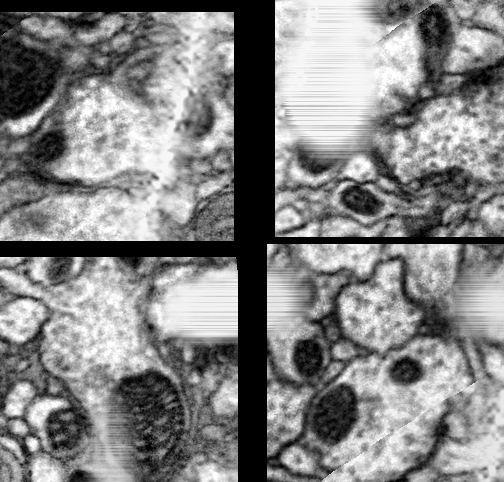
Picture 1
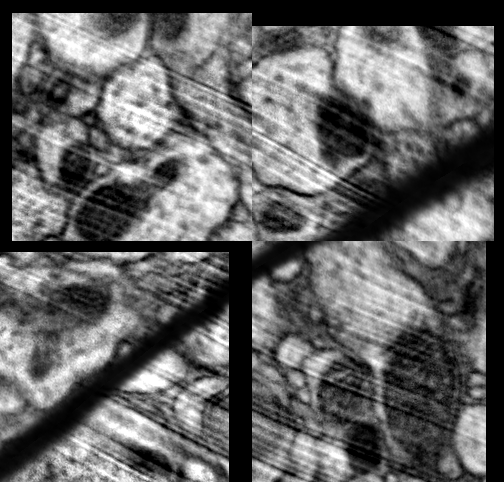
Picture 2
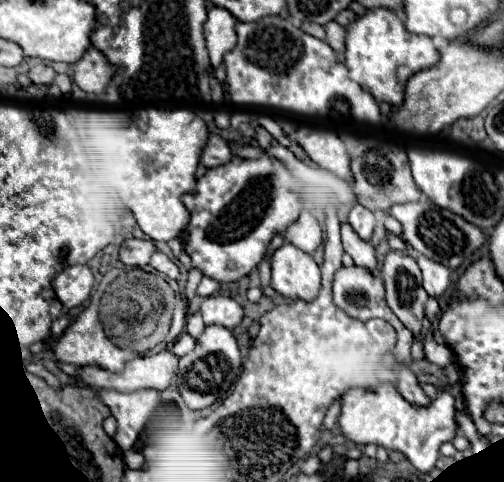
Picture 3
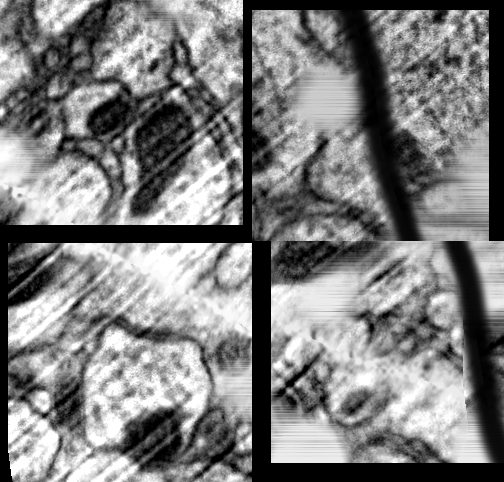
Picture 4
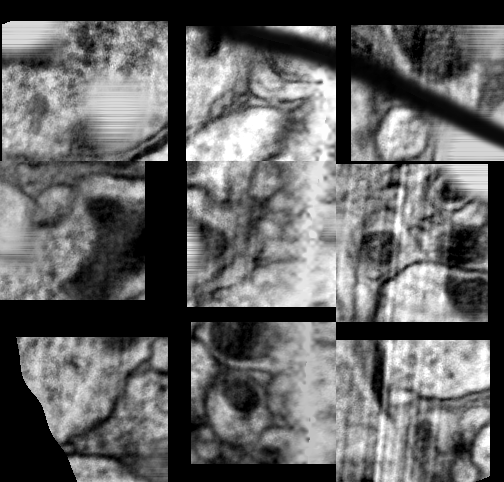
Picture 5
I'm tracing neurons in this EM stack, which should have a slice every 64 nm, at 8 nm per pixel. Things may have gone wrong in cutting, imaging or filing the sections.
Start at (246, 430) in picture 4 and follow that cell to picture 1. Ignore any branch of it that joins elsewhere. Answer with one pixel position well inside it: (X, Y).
(363, 169)

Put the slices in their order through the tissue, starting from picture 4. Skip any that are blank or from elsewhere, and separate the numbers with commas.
4, 2, 5, 3, 1

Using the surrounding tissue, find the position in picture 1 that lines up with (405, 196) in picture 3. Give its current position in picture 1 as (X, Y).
(280, 170)

